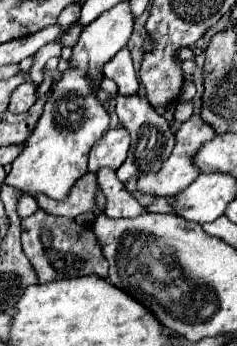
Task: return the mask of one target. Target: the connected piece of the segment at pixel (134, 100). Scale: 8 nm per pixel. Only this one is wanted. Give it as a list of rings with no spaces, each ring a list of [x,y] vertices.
[[[117,95],[115,99],[117,99],[117,109],[115,111],[117,111],[123,127],[127,127],[129,133],[131,133],[129,155],[127,155],[125,163],[117,169],[119,181],[127,181],[129,177],[139,179],[141,175],[157,173],[159,167],[165,163],[165,159],[169,159],[169,155],[171,155],[171,151],[175,147],[175,135],[173,135],[173,131],[169,127],[169,121],[165,121],[161,115],[157,115],[155,109],[141,95],[133,95],[133,97]]]

